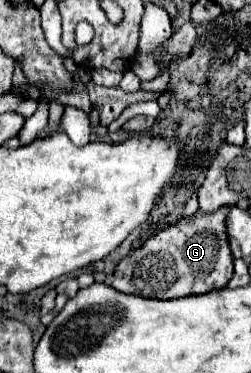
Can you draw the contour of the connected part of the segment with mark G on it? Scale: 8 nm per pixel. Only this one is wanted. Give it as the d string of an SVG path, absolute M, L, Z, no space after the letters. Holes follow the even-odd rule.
M222 206L216 212L198 210L196 214L192 214L188 218L180 218L176 224L170 224L168 228L160 230L158 234L148 238L140 248L132 250L132 256L128 256L128 260L122 260L118 264L112 286L124 294L136 294L136 296L144 296L144 298L158 296L162 300L190 296L190 294L204 294L204 292L210 292L216 288L224 288L234 272L234 256L232 256L232 248L228 248L228 230L226 230L226 216L230 210L232 210L232 206ZM148 260L150 260L150 270L152 270L152 260L160 262L160 280L158 280L158 274L150 274L148 268L144 270L144 276L142 276L144 262L148 262Z

